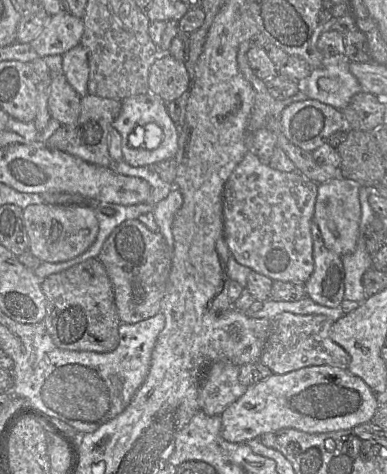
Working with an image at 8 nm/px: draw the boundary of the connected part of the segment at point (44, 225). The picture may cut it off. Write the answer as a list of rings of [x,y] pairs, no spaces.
[[[31,204],[23,209],[23,221],[29,239],[28,249],[42,262],[64,262],[81,255],[93,244],[98,233],[94,209],[87,204]]]

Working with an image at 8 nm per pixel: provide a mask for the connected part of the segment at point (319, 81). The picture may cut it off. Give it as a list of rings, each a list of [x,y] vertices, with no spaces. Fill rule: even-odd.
[[[339,57],[313,68],[302,83],[307,97],[340,111],[347,107],[351,98],[363,91],[357,78],[349,70],[349,63],[344,57]]]

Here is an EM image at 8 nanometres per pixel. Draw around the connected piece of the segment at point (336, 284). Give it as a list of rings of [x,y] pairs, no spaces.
[[[312,218],[314,271],[304,284],[307,297],[315,303],[336,308],[344,300],[344,268],[341,256],[329,250]]]

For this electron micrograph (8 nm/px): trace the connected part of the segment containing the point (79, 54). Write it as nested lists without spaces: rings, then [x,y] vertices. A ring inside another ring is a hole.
[[[79,44],[62,55],[63,74],[82,97],[88,94],[89,62],[86,50]]]

